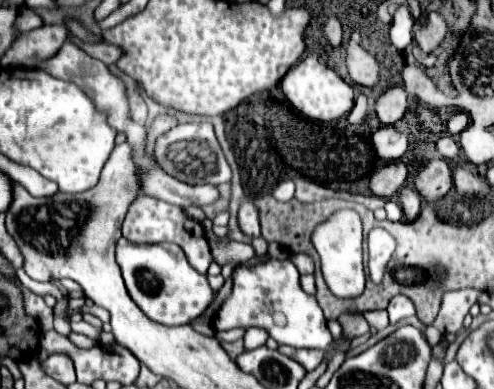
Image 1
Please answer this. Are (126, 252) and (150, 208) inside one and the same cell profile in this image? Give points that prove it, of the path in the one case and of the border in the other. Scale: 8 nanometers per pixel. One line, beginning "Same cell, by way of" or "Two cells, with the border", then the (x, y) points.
Two cells, with the border (122, 237), (125, 237), (133, 244), (178, 244), (187, 255), (189, 264), (197, 272), (205, 274)

